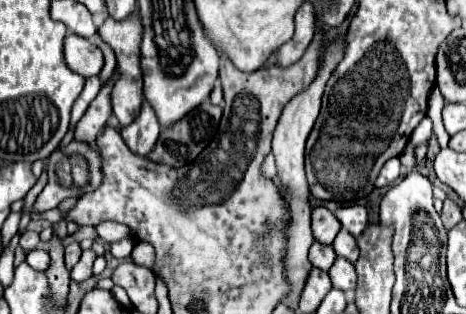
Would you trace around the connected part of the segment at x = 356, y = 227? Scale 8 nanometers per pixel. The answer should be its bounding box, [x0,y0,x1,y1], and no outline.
[334,206,368,238]

